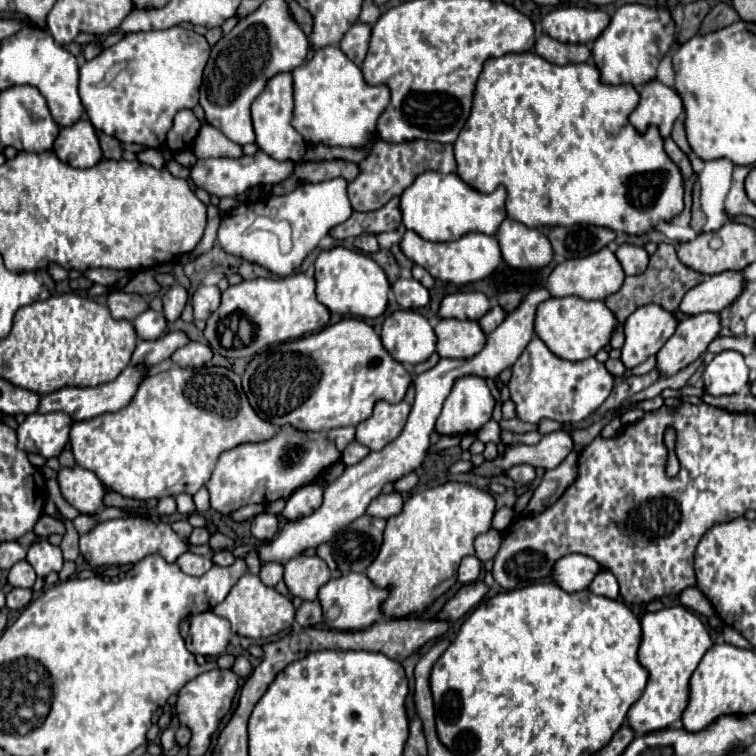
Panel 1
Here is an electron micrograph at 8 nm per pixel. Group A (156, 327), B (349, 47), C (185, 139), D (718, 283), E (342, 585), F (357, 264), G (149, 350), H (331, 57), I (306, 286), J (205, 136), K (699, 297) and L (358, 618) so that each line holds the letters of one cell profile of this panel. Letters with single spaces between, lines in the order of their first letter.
A
B
C
D K
E L
F
G
H
I
J

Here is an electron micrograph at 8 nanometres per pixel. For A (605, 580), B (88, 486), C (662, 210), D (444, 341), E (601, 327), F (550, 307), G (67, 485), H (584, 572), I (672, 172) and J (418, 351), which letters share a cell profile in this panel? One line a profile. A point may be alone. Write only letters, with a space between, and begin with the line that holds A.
A
B G
C I
D
E F
H
J

